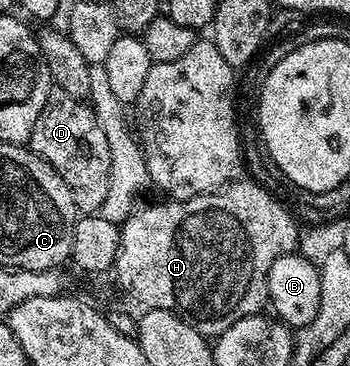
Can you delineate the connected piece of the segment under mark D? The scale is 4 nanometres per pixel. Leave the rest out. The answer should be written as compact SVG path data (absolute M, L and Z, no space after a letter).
M55 88L49 90L48 99L34 124L27 145L39 158L46 160L46 164L50 164L54 172L58 172L58 176L62 176L66 188L70 188L70 196L74 196L74 204L81 215L92 216L102 208L102 200L106 200L106 191L110 188L110 144L106 144L106 135L102 133L96 113L87 101Z

